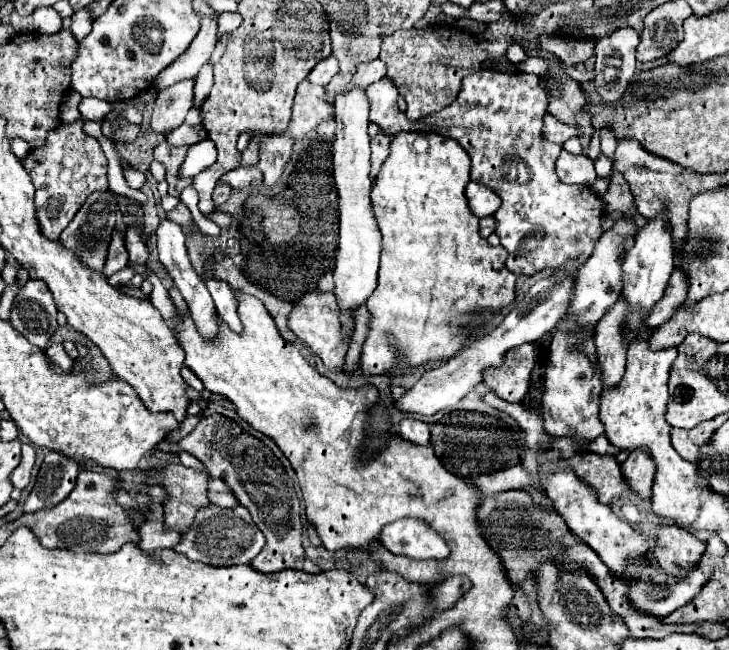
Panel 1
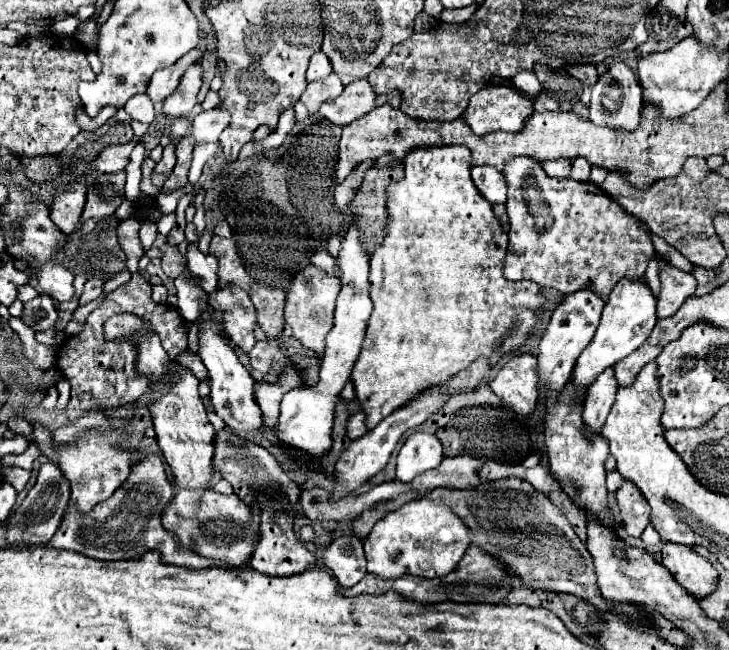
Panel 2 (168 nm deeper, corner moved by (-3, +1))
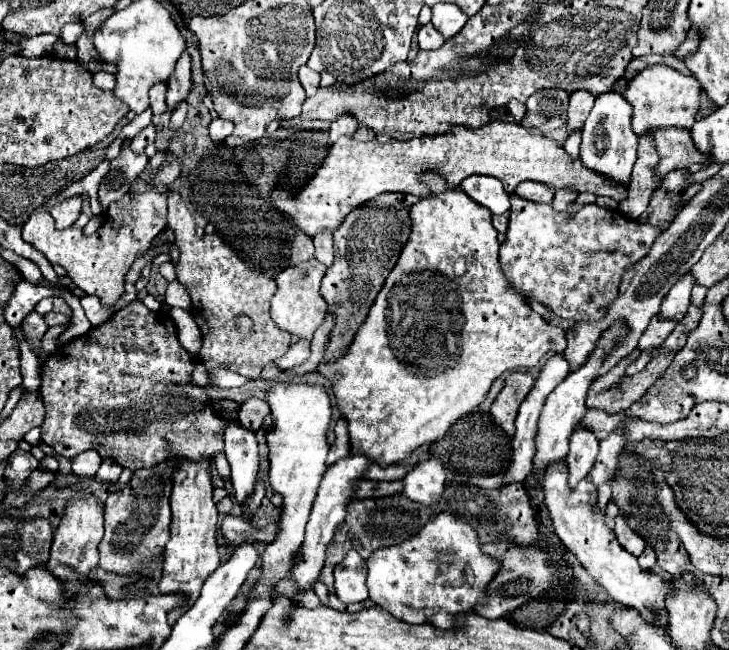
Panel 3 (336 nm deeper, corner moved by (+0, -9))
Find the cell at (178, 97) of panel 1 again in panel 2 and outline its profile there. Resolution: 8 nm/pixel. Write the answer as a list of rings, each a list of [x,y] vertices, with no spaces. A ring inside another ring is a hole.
[[[195,64],[183,74],[177,90],[165,98],[163,114],[173,116],[173,118],[191,114],[197,106],[199,88],[201,88],[201,64]]]

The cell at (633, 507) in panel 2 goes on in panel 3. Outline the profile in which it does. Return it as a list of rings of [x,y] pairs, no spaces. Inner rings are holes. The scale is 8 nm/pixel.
[[[618,516],[618,518],[616,518],[614,534],[616,534],[616,538],[618,538],[620,546],[624,546],[624,550],[628,550],[630,554],[640,556],[640,554],[644,552],[646,542],[644,542],[644,540],[642,540],[634,530],[630,530],[630,528],[628,528],[628,524],[626,524],[626,518],[624,518],[624,516]]]

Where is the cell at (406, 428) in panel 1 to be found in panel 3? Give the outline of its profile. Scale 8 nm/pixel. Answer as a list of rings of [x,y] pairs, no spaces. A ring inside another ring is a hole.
[[[430,456],[428,460],[418,462],[416,468],[408,472],[408,476],[402,482],[404,496],[424,506],[436,506],[446,488],[446,468],[442,466],[440,458]]]

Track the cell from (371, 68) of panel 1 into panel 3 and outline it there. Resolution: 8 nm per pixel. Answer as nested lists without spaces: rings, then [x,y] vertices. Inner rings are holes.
[[[346,114],[346,116],[340,116],[338,122],[332,122],[328,132],[330,132],[330,140],[336,142],[340,136],[352,136],[356,130],[358,130],[356,118],[348,118],[348,114]]]

